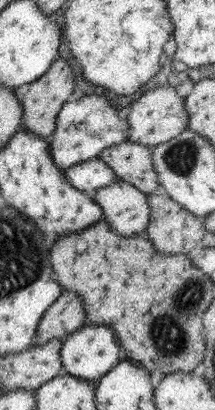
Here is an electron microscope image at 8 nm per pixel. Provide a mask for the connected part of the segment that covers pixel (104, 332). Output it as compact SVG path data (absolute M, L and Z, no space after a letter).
M86 324L77 331L63 337L59 361L61 361L61 373L75 379L83 379L95 383L103 375L107 374L121 359L118 339L111 327L105 324Z

